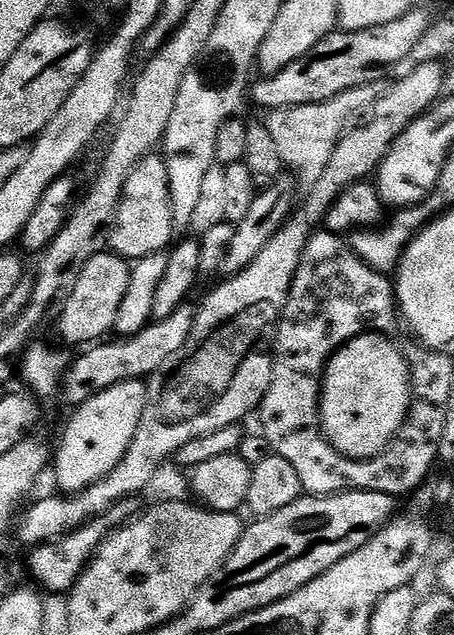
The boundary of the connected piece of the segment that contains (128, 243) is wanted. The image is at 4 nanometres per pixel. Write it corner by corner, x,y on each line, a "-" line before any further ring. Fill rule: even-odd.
149,155
136,164
124,183
116,220
106,238
111,252
135,263
146,255
165,252
173,244
170,183
163,156

